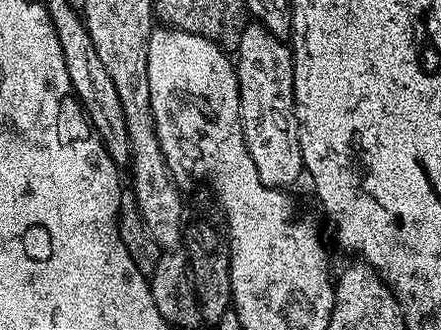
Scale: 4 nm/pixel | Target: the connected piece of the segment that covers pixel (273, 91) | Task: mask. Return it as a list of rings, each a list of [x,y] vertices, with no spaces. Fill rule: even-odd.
[[[256,23],[246,24],[243,35],[235,50],[235,68],[241,100],[241,130],[245,136],[245,146],[255,163],[255,171],[265,185],[273,189],[288,190],[289,185],[303,177],[301,144],[297,134],[297,116],[293,98],[293,51],[282,38],[271,35]]]

